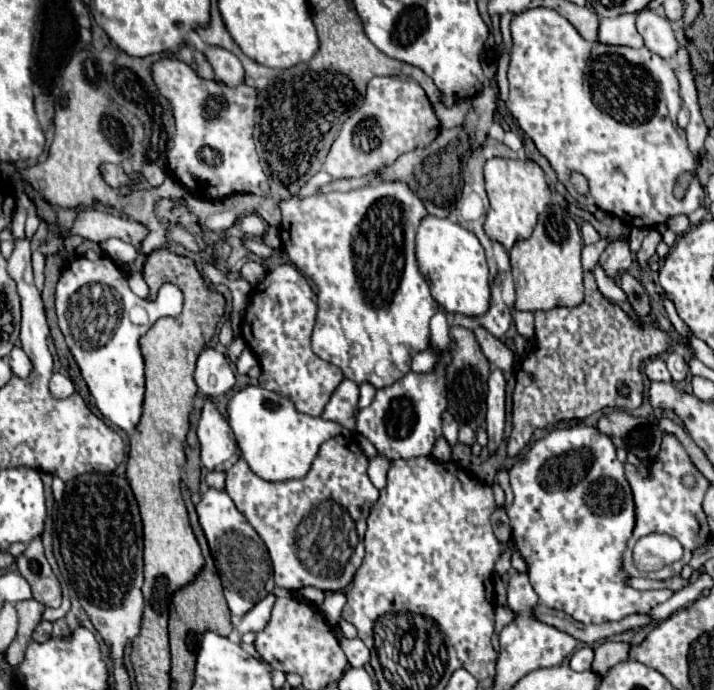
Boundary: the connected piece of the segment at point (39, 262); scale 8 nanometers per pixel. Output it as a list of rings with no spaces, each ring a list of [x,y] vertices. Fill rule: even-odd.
[[[32,252],[32,268],[34,268],[34,282],[38,286],[38,290],[42,291],[44,286],[44,266],[46,266],[46,258],[42,252]]]

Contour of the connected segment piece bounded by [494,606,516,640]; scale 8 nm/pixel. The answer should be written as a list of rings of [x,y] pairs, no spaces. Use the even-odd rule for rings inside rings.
[[[496,606],[496,628],[494,628],[494,640],[496,640],[498,632],[500,632],[508,622],[512,622],[514,618],[516,618],[516,614],[514,614],[508,606]],[[502,622],[504,622],[504,626],[502,626]]]

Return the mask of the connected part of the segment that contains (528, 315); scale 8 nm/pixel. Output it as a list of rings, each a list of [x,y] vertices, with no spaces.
[[[510,306],[510,310],[512,310],[514,324],[516,324],[516,332],[518,332],[522,338],[530,340],[530,338],[534,336],[534,314],[532,314],[532,312],[520,312],[520,310],[516,310],[514,306]]]

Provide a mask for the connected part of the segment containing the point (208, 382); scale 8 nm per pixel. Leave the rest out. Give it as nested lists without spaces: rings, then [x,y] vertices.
[[[206,348],[198,356],[194,382],[196,382],[198,390],[204,392],[206,396],[218,398],[222,394],[228,394],[234,388],[236,378],[234,378],[234,372],[232,372],[226,356],[212,348]]]

